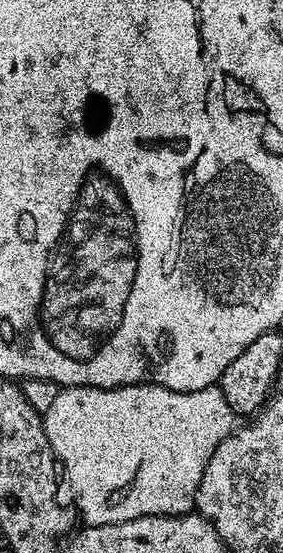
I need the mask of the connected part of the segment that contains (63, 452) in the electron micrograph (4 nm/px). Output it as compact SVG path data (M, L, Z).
M141 384L139 386L115 386L107 390L97 386L70 386L59 391L60 395L43 411L44 431L50 440L50 448L56 453L57 463L62 464L62 474L68 477L68 486L76 497L76 506L80 509L83 520L90 526L102 524L118 524L126 520L134 520L142 516L155 514L186 514L193 509L196 488L201 480L201 474L218 448L222 440L233 433L234 415L230 404L226 404L226 396L222 396L219 385L207 386L198 392L174 392L170 388Z

